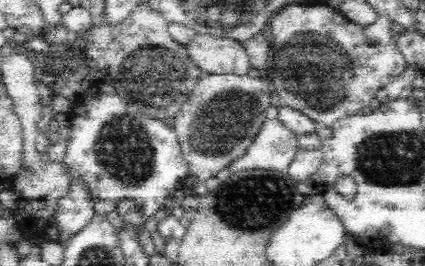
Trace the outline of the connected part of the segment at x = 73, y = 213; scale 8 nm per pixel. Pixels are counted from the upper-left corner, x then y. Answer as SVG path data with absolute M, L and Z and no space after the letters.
M72 179L66 195L58 200L55 221L61 230L60 242L80 231L94 215L95 199L86 190L84 181Z

